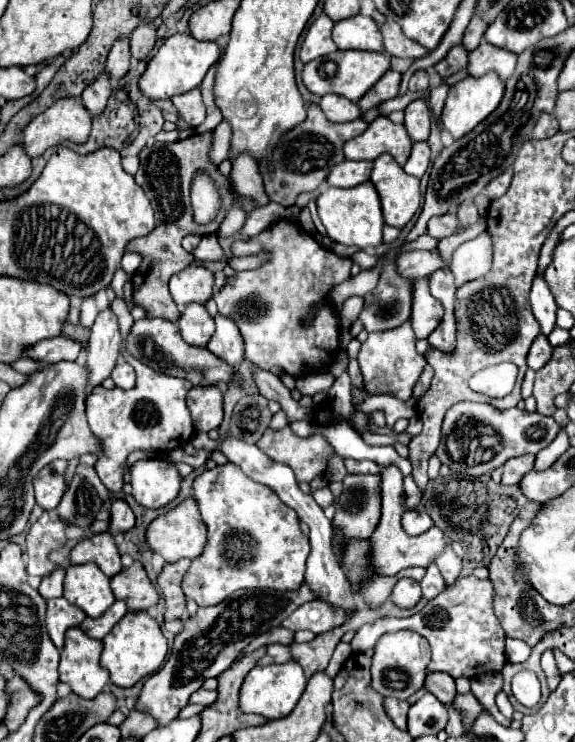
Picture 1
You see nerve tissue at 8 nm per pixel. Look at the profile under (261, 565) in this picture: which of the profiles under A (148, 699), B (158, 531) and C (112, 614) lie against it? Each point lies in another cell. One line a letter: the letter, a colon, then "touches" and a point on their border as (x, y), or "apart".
A: touches (252, 588)
B: touches (204, 524)
C: apart

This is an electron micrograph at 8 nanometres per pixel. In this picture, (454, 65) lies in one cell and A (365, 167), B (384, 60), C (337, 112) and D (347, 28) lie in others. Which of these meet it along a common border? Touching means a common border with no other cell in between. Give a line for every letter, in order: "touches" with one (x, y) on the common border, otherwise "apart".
A: apart
B: apart
C: apart
D: apart

